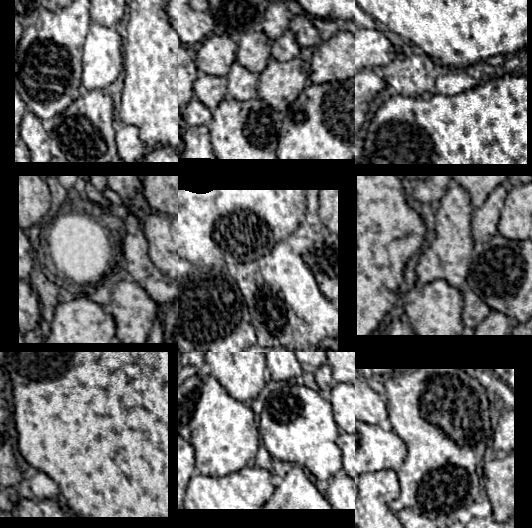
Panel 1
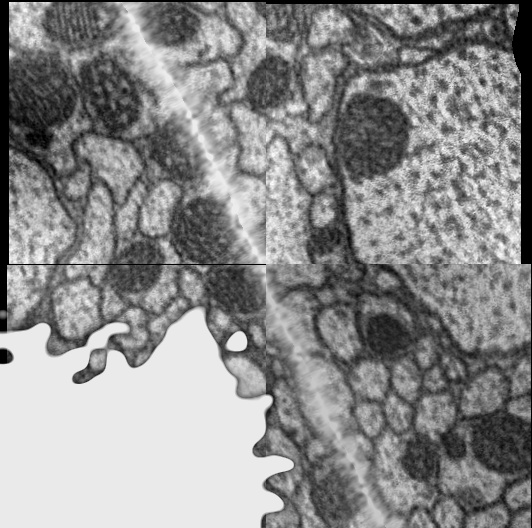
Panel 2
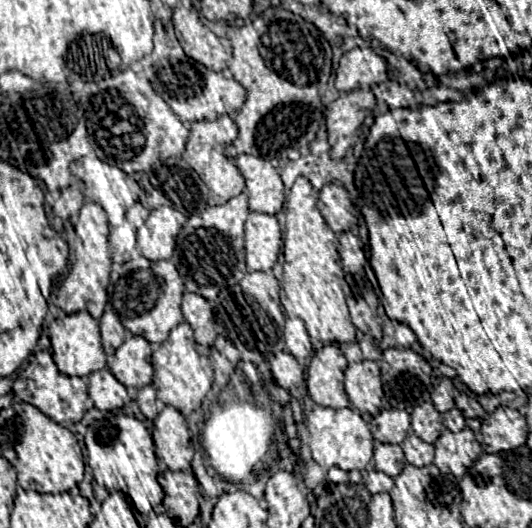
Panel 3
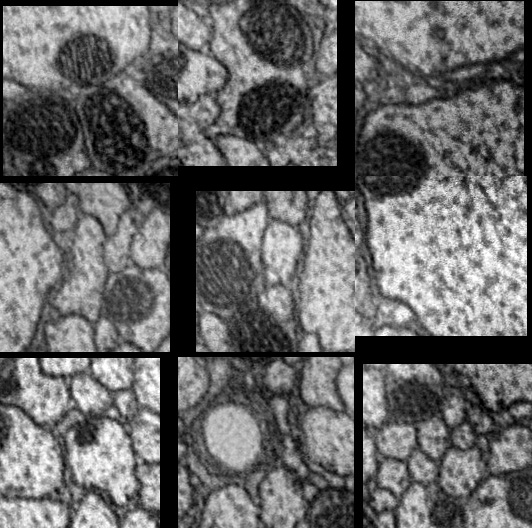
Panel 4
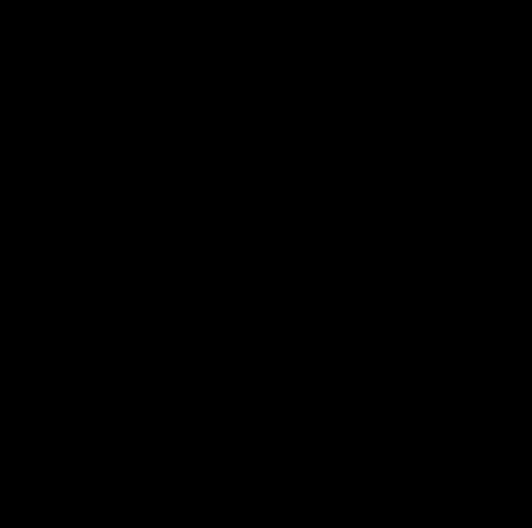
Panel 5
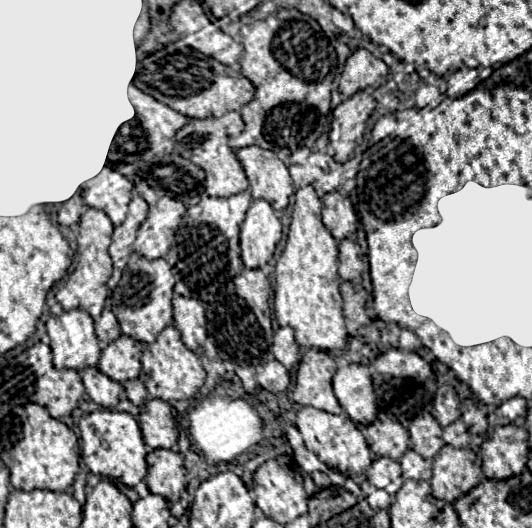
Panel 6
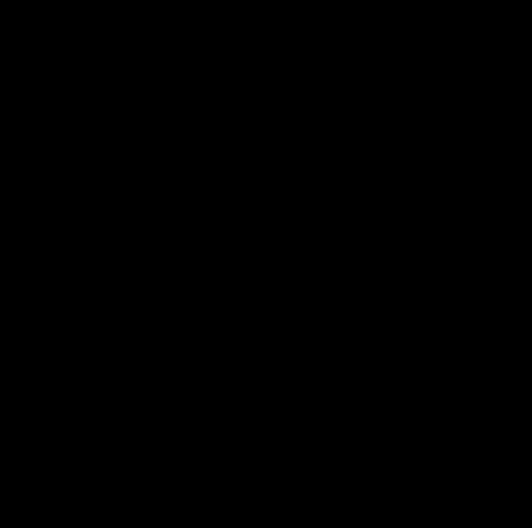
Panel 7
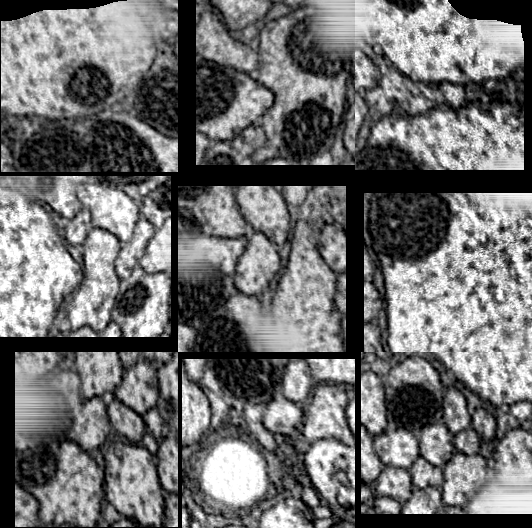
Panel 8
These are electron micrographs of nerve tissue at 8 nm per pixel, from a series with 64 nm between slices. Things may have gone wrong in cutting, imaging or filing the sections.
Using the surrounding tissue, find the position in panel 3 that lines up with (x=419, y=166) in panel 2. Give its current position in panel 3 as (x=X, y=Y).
(x=449, y=217)

